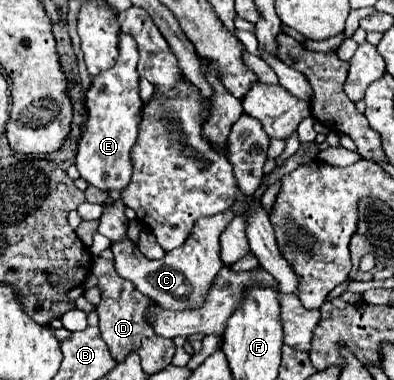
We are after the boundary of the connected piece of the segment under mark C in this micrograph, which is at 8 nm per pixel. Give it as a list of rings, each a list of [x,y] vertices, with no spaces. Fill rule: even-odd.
[[[228,210],[216,216],[206,216],[196,220],[188,240],[184,240],[180,248],[174,248],[172,252],[168,252],[162,260],[148,260],[146,256],[140,254],[140,250],[132,244],[132,240],[124,236],[120,242],[112,242],[110,246],[114,252],[116,272],[120,272],[122,278],[134,282],[142,294],[152,296],[152,300],[156,300],[166,310],[196,308],[202,304],[204,294],[208,292],[216,272],[222,268],[220,234],[234,220],[234,216],[236,214]]]

